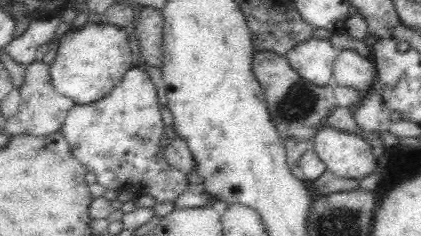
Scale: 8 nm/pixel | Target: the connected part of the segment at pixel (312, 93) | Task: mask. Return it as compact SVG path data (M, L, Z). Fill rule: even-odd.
M255 52L251 70L253 70L253 76L261 84L275 128L280 135L284 138L297 137L311 141L313 135L322 127L323 120L336 105L331 85L319 87L303 81L290 66L286 55L277 55L273 52Z

